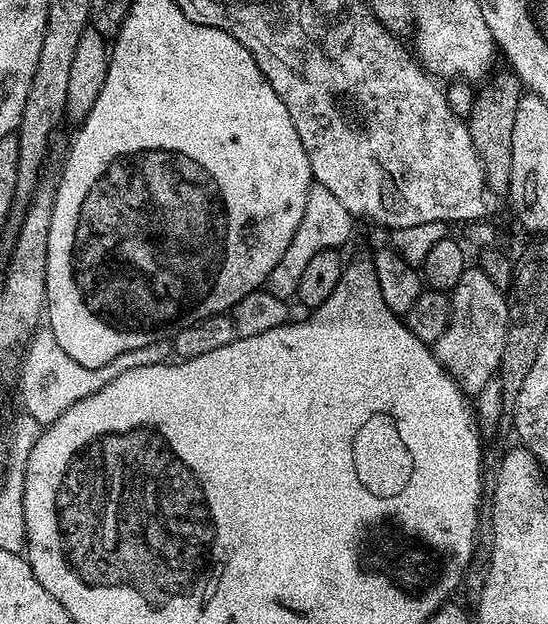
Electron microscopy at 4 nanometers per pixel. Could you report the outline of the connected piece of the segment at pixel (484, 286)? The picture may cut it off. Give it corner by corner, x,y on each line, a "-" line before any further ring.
467,268
449,297
451,319
433,343
433,353
464,395
476,396
493,381
499,369
509,324
509,298
478,268

